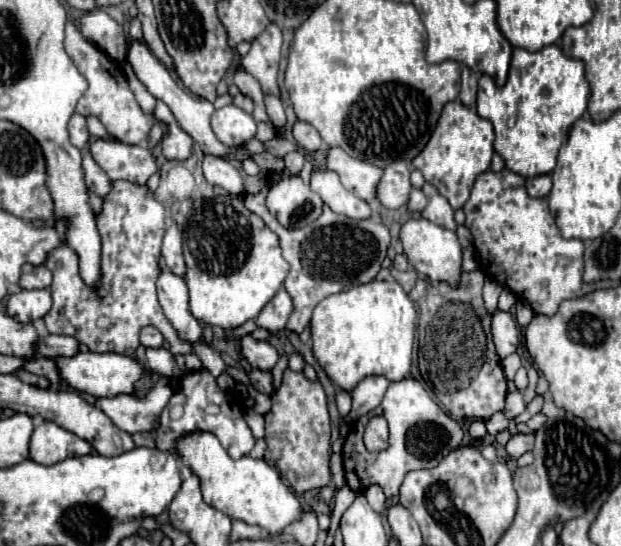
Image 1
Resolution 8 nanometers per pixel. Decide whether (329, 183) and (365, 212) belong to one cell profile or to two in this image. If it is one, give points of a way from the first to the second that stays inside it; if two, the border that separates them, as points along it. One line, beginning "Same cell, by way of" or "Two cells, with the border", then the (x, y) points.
Same cell, by way of (350, 210)

